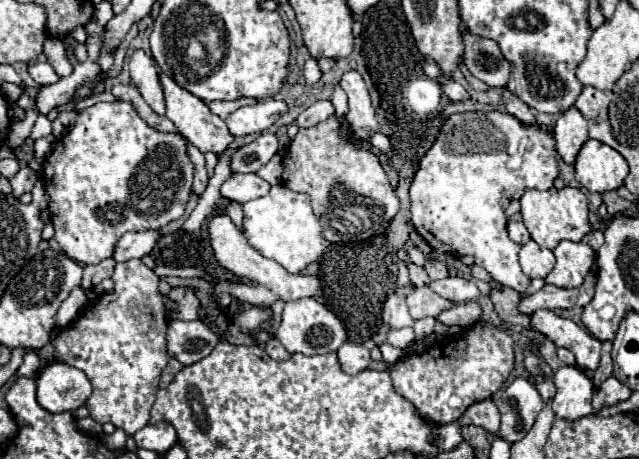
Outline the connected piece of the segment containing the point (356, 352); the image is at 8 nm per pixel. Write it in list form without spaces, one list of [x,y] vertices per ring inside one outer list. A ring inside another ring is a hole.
[[[344,343],[338,349],[338,359],[342,363],[342,369],[350,375],[364,371],[370,365],[370,351],[364,345],[356,345],[356,343]]]

